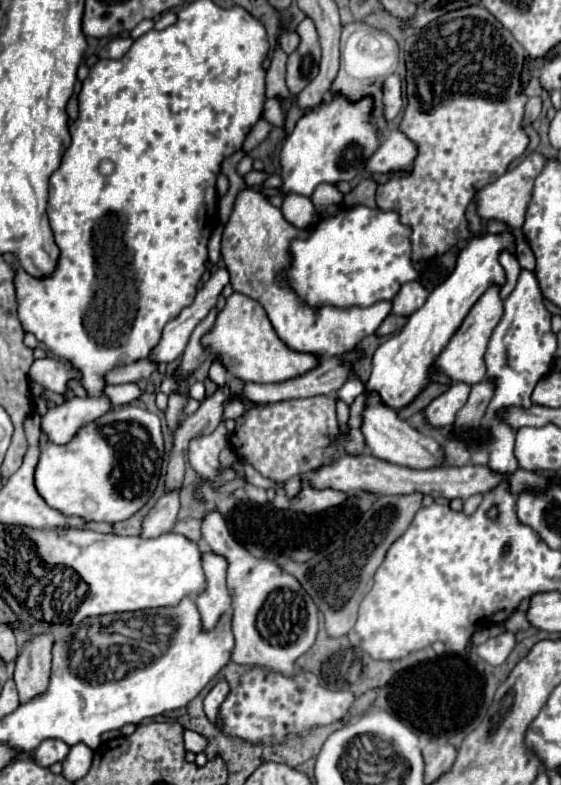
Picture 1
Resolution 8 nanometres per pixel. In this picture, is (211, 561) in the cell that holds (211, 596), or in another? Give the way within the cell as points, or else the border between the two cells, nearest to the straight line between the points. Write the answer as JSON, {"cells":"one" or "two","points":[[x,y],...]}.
{"cells":"one","points":[[213,579]]}

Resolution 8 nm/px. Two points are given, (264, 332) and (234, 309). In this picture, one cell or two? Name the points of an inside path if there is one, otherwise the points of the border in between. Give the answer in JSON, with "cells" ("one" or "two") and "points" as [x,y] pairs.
{"cells":"one","points":[[263,334]]}

